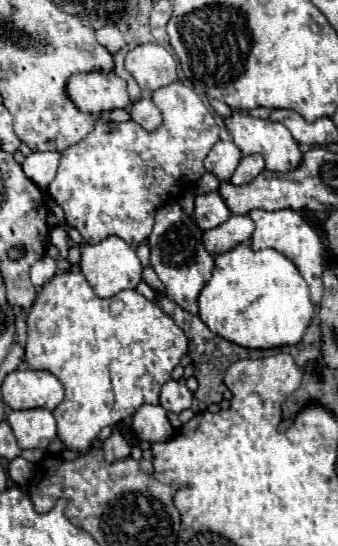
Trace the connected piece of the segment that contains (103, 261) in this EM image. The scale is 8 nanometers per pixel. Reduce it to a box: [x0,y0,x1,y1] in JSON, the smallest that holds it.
[69,228,143,298]

